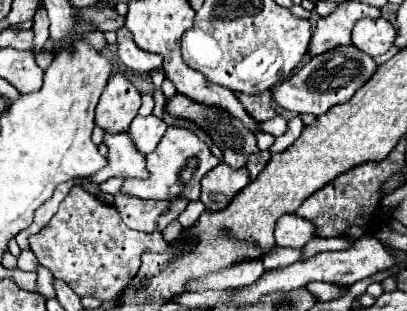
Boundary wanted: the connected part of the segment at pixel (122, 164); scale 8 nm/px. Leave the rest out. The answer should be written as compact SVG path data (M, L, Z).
M105 133L105 145L109 147L109 155L107 155L107 167L103 167L99 173L95 173L93 177L87 177L83 181L87 183L103 183L109 177L147 177L147 169L145 169L145 157L141 153L135 153L135 147L131 147L131 139L127 137L127 133L117 133L117 135L109 135Z

